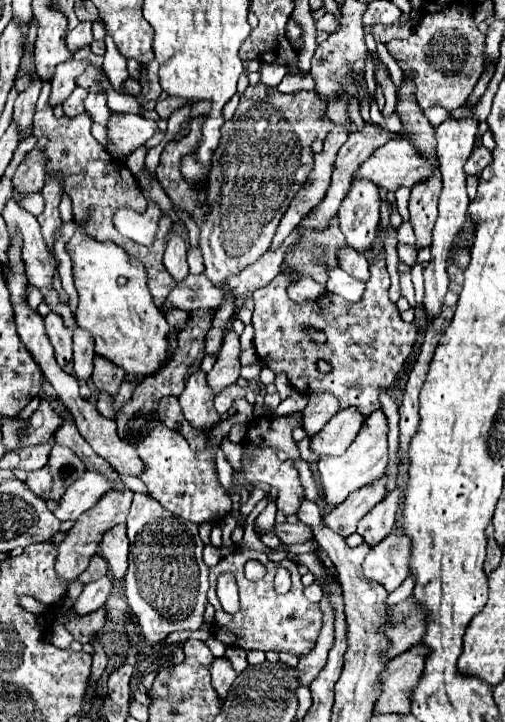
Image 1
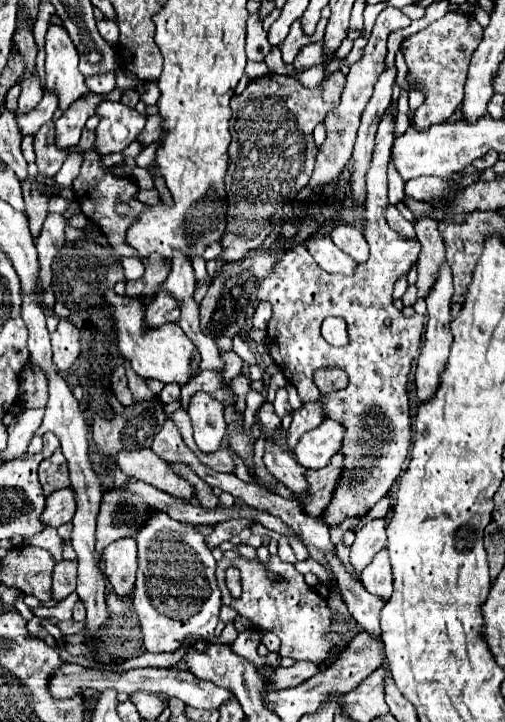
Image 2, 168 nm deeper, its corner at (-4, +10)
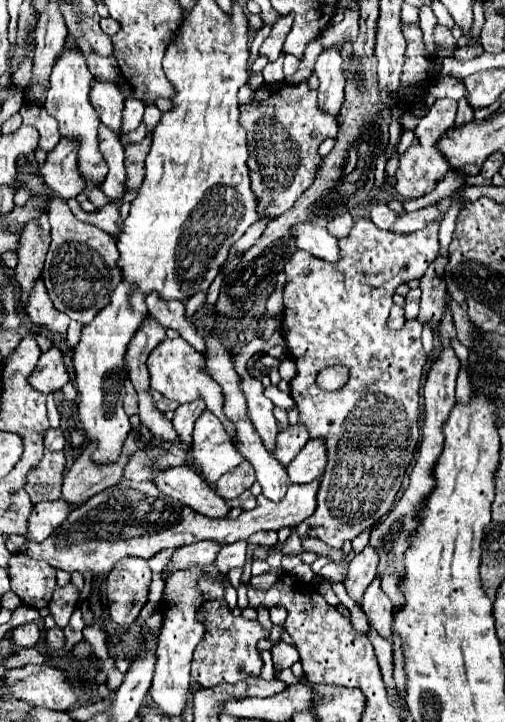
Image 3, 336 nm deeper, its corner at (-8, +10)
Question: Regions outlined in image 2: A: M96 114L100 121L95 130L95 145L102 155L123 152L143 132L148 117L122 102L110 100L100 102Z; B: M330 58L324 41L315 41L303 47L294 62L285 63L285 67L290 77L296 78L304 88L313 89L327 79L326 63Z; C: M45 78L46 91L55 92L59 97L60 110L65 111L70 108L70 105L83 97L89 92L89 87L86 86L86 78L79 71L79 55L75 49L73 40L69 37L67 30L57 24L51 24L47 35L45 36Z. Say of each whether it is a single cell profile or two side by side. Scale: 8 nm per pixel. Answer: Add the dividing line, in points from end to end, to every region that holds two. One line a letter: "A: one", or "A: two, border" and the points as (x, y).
A: one
B: two, border (292, 63), (298, 71), (313, 65), (325, 64)
C: one

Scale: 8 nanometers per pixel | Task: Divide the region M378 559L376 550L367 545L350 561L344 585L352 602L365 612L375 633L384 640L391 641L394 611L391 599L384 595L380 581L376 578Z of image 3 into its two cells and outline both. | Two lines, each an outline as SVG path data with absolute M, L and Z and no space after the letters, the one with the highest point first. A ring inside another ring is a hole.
M367 545L349 563L344 585L350 599L357 606L362 606L365 591L376 577L378 559L379 556L376 555L376 550L371 545Z
M376 577L365 591L361 608L375 633L384 640L391 641L394 611L391 599L384 595L383 589L380 588L380 581Z

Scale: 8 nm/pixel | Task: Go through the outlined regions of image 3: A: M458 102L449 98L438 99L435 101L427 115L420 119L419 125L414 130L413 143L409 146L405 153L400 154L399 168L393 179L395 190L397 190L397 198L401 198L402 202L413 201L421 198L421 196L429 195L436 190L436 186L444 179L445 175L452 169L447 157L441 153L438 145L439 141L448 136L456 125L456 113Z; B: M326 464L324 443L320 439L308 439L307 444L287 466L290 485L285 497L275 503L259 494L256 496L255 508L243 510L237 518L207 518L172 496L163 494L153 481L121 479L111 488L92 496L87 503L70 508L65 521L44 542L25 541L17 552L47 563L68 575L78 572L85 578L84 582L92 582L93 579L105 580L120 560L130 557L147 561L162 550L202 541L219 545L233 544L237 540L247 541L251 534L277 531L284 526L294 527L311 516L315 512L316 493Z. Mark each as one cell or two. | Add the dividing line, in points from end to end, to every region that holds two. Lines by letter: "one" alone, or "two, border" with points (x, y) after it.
A: one
B: two, border (319, 479), (317, 478), (307, 483), (290, 484)

